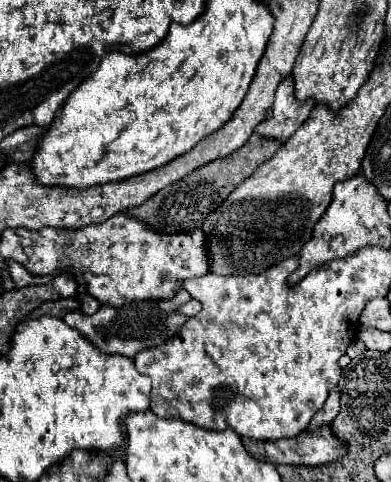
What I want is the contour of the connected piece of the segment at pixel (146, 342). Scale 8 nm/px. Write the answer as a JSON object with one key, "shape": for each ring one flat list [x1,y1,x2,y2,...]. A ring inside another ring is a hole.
{"shape":[[179,290,171,300,143,300,143,302,129,302,117,310,113,310,113,318,111,322,107,322,107,326,93,326,93,314,87,316,81,310,73,310,69,314,63,316,65,324,69,324,71,328,79,330,79,334,83,338,87,338,95,348,99,348,105,354,121,354,127,358,135,358,135,354,139,350,145,348,153,348,159,344,165,344,167,340,175,338,181,330,181,326,187,322,187,316,179,314,179,308,191,300,187,290]]}

